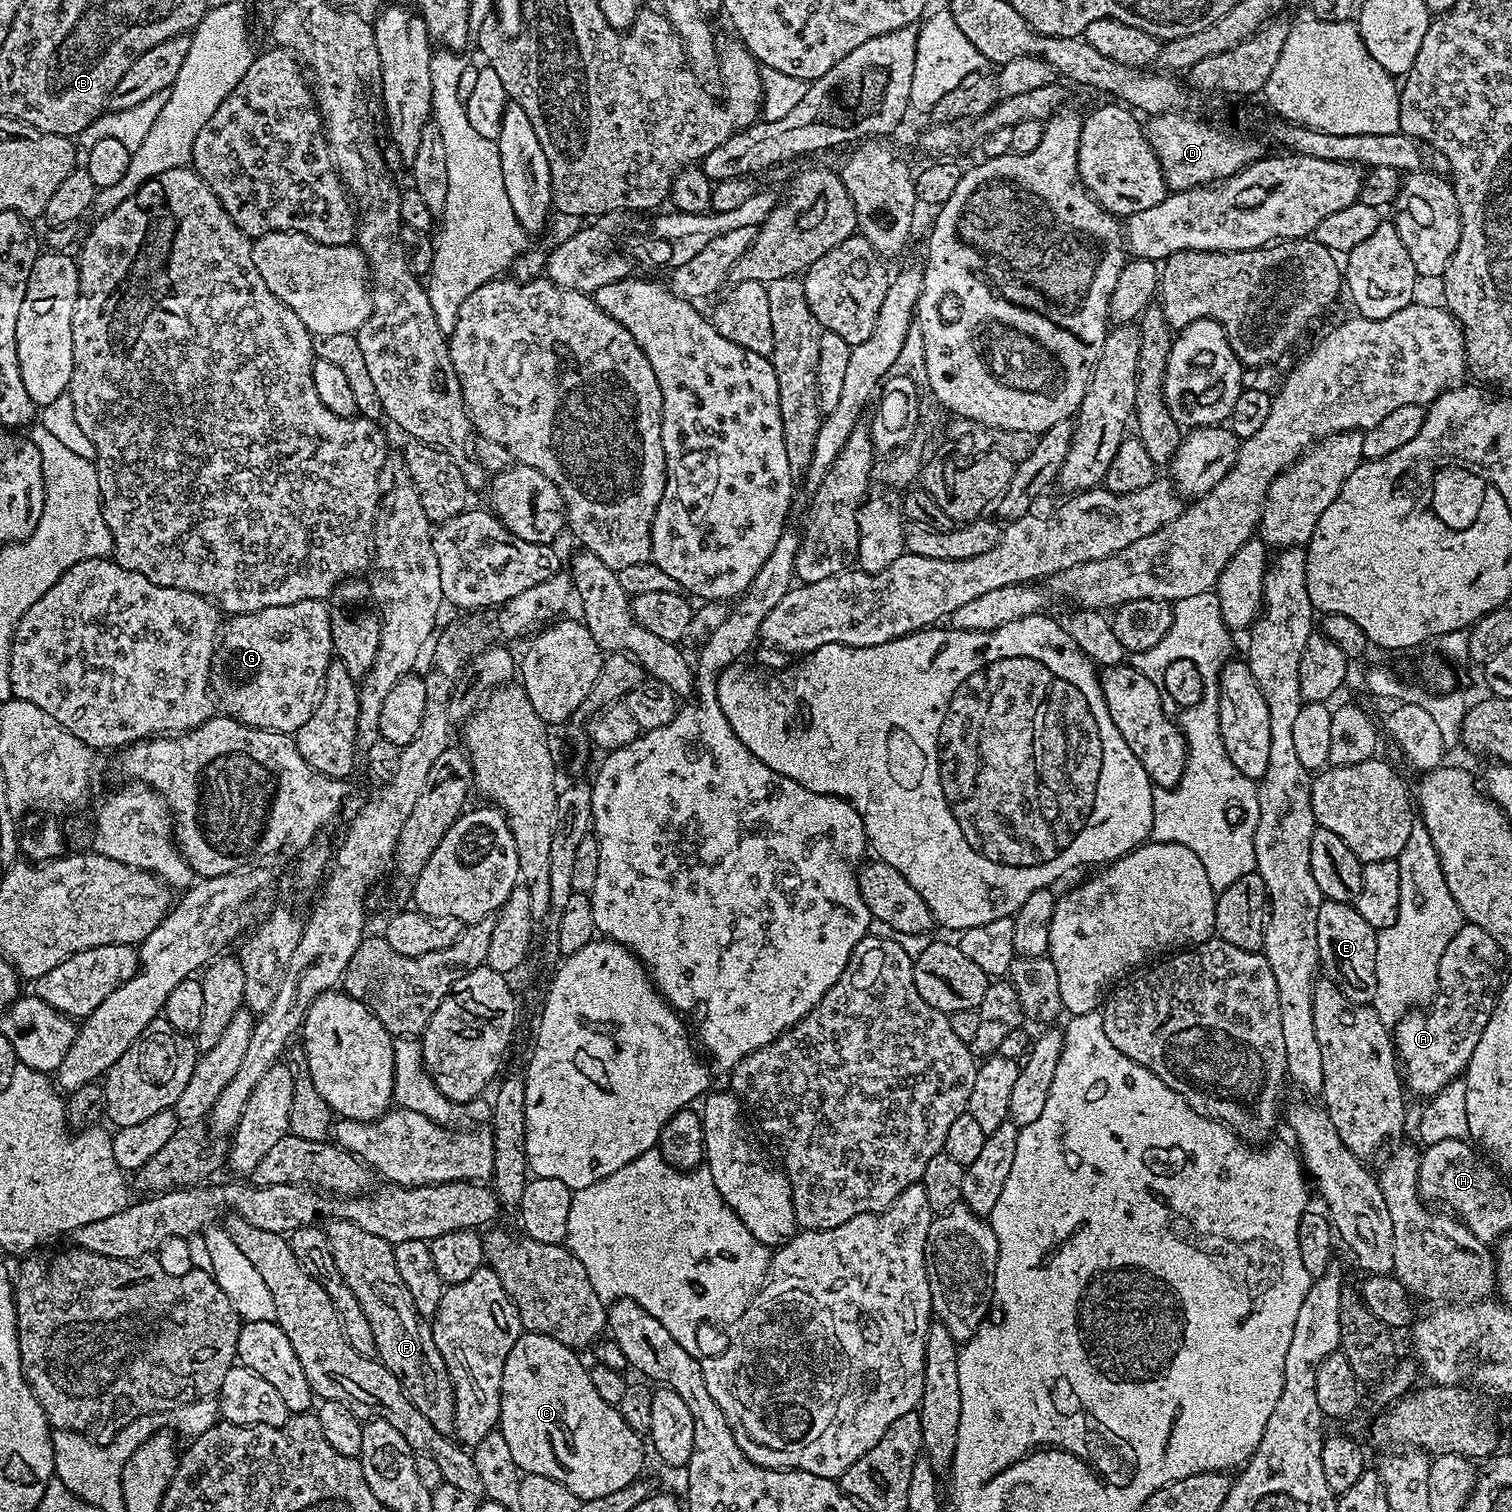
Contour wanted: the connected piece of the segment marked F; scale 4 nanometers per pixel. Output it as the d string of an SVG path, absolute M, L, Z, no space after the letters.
M329 1219L326 1231L334 1258L334 1266L338 1266L346 1286L350 1286L350 1290L354 1290L354 1298L358 1298L358 1302L362 1306L362 1314L366 1314L366 1322L370 1322L370 1330L374 1330L375 1355L381 1364L388 1367L390 1374L394 1374L394 1378L400 1380L400 1385L408 1396L408 1401L426 1417L426 1422L430 1422L430 1426L434 1426L434 1430L438 1430L443 1436L452 1436L454 1410L456 1409L452 1379L438 1346L434 1346L431 1327L426 1323L425 1317L417 1312L414 1302L410 1298L410 1290L406 1290L406 1282L402 1282L402 1274L398 1274L392 1244L386 1242L386 1238L378 1238L378 1234L369 1234L366 1230L362 1230L362 1226L354 1226L354 1222L349 1220Z

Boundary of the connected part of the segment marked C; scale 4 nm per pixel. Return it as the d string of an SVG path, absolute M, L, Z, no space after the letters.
M521 1331L502 1370L498 1431L510 1445L510 1454L521 1473L554 1478L554 1482L562 1482L570 1494L583 1502L602 1498L602 1494L614 1494L614 1490L622 1490L622 1486L630 1486L636 1481L644 1464L646 1444L641 1433L635 1432L626 1418L622 1418L619 1407L598 1394L594 1382L590 1382L589 1369L586 1364L584 1368L576 1356L579 1355L573 1349L562 1346L562 1342L546 1334Z

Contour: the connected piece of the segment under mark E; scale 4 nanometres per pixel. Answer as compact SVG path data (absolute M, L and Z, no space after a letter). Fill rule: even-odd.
M1325 900L1324 905L1318 910L1318 954L1320 955L1319 967L1322 969L1323 975L1327 979L1334 982L1334 986L1338 986L1338 990L1342 994L1346 994L1346 998L1352 1004L1371 1005L1372 999L1376 996L1376 937L1377 929L1370 926L1370 922L1366 922L1366 918L1362 918L1362 914L1358 914L1355 903L1343 904L1342 902L1334 902L1333 900Z

